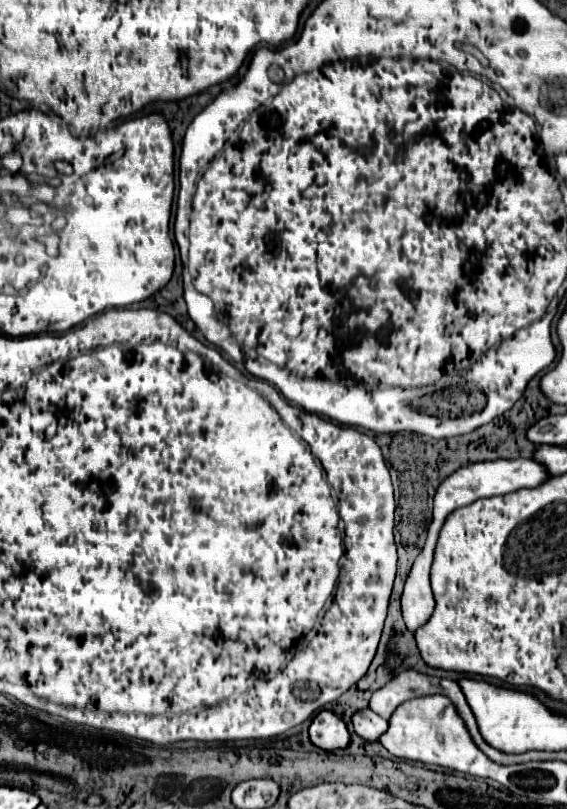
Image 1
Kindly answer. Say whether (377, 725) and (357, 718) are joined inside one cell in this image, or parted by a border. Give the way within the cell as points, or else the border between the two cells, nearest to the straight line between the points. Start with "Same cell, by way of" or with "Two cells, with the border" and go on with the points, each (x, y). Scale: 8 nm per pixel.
Same cell, by way of (376, 728)

